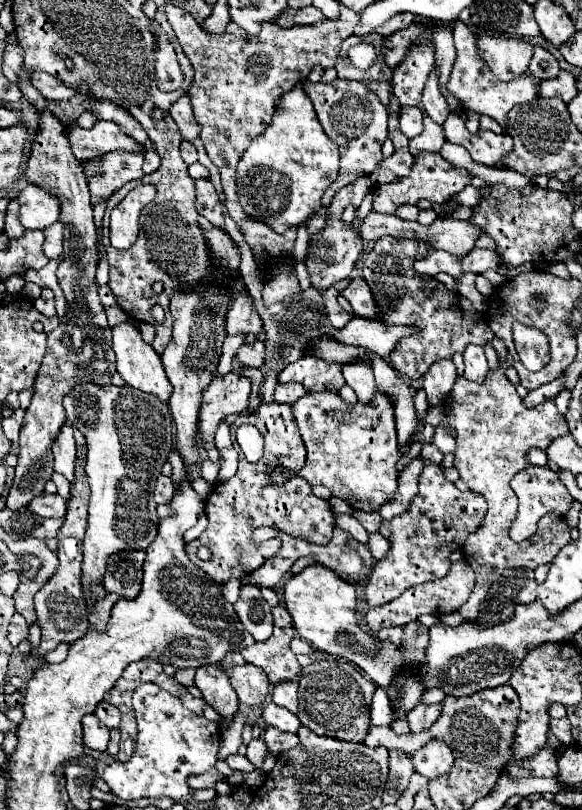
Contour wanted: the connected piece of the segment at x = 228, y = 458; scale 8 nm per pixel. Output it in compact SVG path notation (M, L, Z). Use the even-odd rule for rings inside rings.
M227 448L221 452L223 454L223 464L221 464L221 470L219 470L219 476L215 482L225 482L229 480L229 476L233 476L237 472L237 450L235 448Z

